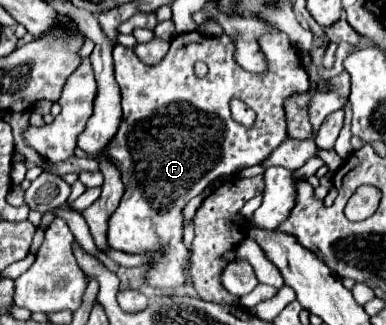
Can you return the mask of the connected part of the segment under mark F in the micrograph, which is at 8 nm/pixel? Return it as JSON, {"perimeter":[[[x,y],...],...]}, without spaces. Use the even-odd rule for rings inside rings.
{"perimeter":[[[200,32],[180,34],[180,38],[174,38],[170,42],[168,54],[154,66],[144,64],[134,54],[132,48],[120,44],[114,46],[112,54],[114,54],[116,80],[122,92],[124,120],[118,128],[118,134],[108,144],[108,156],[122,172],[122,182],[126,184],[126,192],[120,200],[120,206],[114,210],[114,214],[108,220],[108,244],[114,250],[132,252],[132,254],[142,254],[148,250],[166,250],[166,254],[150,266],[148,284],[152,286],[178,288],[184,284],[190,266],[190,256],[186,246],[182,244],[182,208],[188,204],[188,200],[198,196],[218,176],[230,176],[242,168],[260,164],[274,148],[278,148],[288,138],[284,102],[294,94],[306,92],[310,88],[310,80],[302,66],[298,48],[292,46],[292,42],[284,32],[262,35],[259,45],[268,62],[268,71],[264,74],[244,72],[244,68],[236,64],[234,44],[228,34],[216,38],[202,36]],[[196,60],[202,60],[208,66],[208,74],[202,80],[198,80],[194,74]],[[232,98],[244,100],[256,112],[254,126],[260,126],[260,118],[262,118],[262,128],[254,128],[254,126],[246,128],[238,124],[232,118],[228,106]]]}

